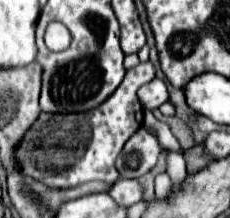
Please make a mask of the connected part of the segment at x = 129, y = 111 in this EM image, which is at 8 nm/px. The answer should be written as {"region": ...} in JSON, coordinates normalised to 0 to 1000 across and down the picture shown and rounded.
{"region":[[[609,284],[591,312],[565,312],[504,404],[504,422],[426,495],[383,523],[174,523],[148,578],[113,606],[70,725],[96,743],[113,798],[165,817],[217,862],[322,862],[365,835],[435,826],[496,844],[513,826],[504,716],[522,706],[539,651],[609,587],[617,569],[617,486],[600,459],[600,404],[652,376],[678,349],[661,284]]]}

